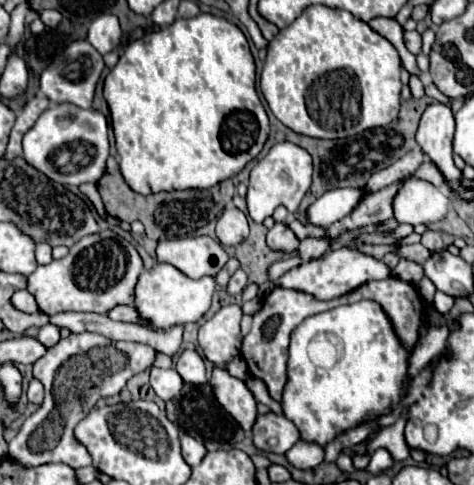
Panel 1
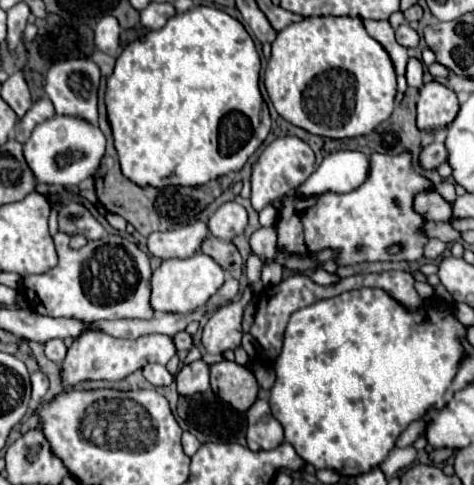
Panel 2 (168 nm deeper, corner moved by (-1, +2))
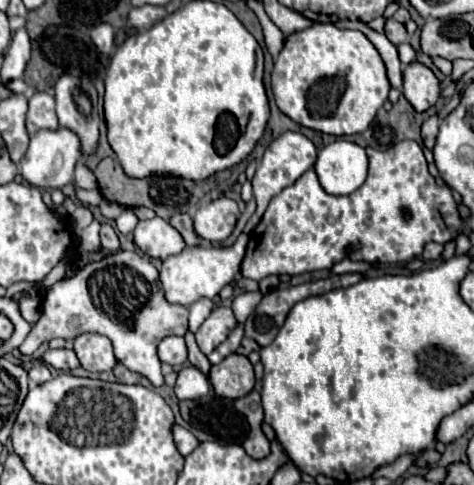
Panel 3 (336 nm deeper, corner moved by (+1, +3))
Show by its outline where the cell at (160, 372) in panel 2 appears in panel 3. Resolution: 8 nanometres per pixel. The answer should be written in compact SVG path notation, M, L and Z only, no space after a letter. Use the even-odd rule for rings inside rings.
M118 249L100 261L84 265L70 279L60 279L46 289L40 319L32 325L20 351L28 357L40 343L54 337L74 339L82 333L100 333L112 341L116 359L122 365L144 375L154 387L162 387L164 375L160 373L156 345L166 335L184 335L186 331L188 309L166 303L156 267L136 251Z

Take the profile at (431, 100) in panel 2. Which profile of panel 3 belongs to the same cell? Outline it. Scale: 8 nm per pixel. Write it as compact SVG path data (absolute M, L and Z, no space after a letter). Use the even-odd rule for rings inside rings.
M410 63L404 67L404 97L418 113L424 113L442 97L440 81L428 67Z

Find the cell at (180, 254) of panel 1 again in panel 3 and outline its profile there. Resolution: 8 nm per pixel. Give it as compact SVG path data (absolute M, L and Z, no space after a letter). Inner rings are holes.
M146 219L138 221L134 229L134 243L154 259L166 259L170 255L178 255L186 243L182 235L164 219Z

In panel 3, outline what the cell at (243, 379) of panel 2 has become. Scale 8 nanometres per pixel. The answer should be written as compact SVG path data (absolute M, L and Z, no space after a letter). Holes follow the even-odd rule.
M228 355L218 365L210 369L210 383L218 397L224 399L240 399L248 395L254 387L254 369L244 355Z

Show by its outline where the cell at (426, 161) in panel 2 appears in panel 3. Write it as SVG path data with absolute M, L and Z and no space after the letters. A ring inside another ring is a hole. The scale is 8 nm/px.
M430 117L424 125L422 125L422 139L424 139L424 147L426 149L434 149L436 143L436 135L438 135L438 117Z

